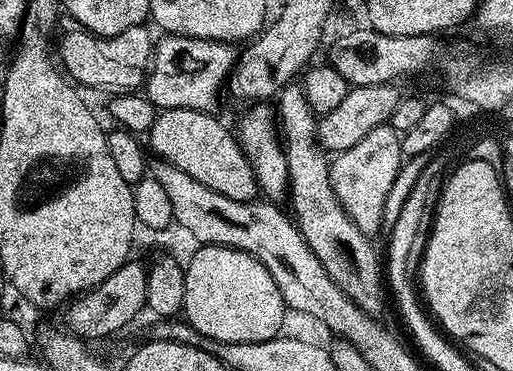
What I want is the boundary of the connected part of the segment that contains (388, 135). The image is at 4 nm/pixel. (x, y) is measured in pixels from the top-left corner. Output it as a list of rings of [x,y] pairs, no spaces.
[[[389,123],[372,130],[372,134],[364,134],[364,138],[356,142],[356,146],[337,153],[331,159],[332,190],[336,190],[336,198],[340,206],[344,206],[348,218],[356,222],[356,226],[365,236],[374,238],[378,231],[383,231],[384,204],[403,161],[401,135]]]

